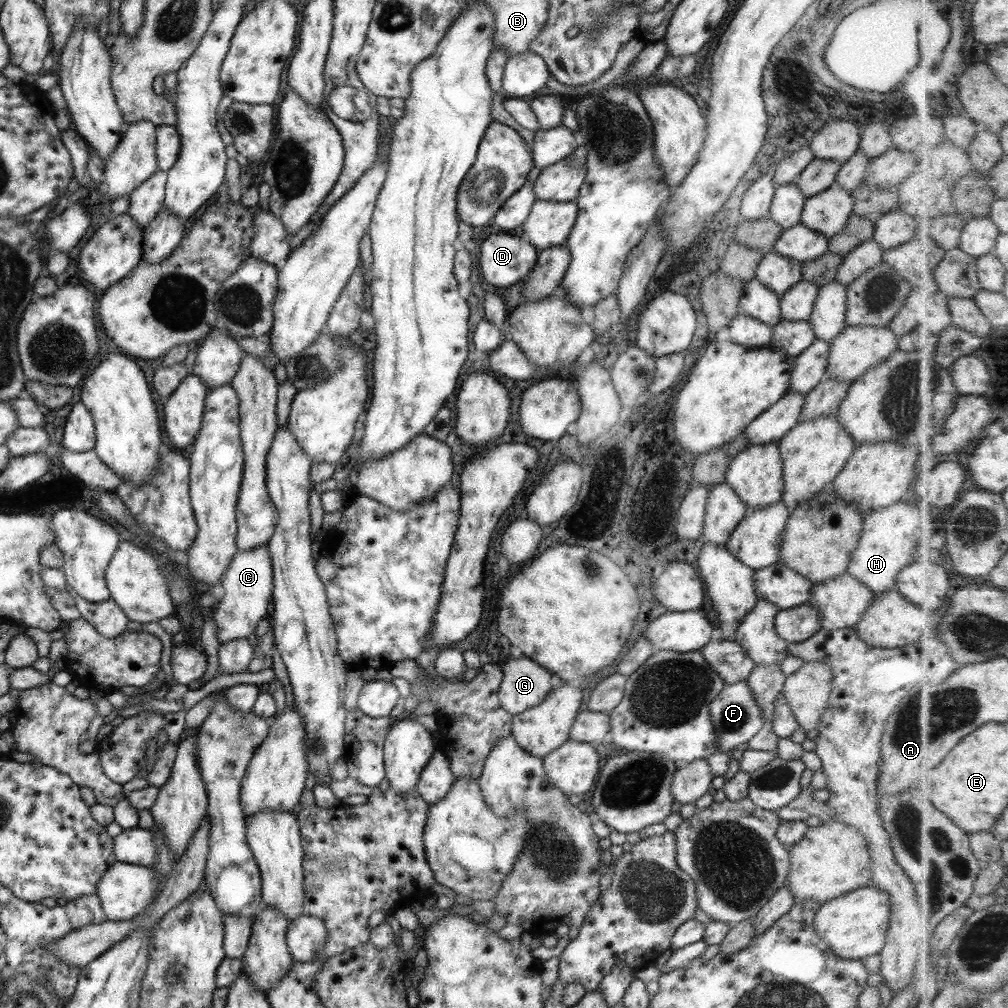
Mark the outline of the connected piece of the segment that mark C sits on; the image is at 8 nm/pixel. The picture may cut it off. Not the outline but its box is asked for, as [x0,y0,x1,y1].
[212,546,272,644]

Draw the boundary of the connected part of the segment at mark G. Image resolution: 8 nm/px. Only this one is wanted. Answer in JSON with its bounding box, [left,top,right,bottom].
[498,654,560,716]

